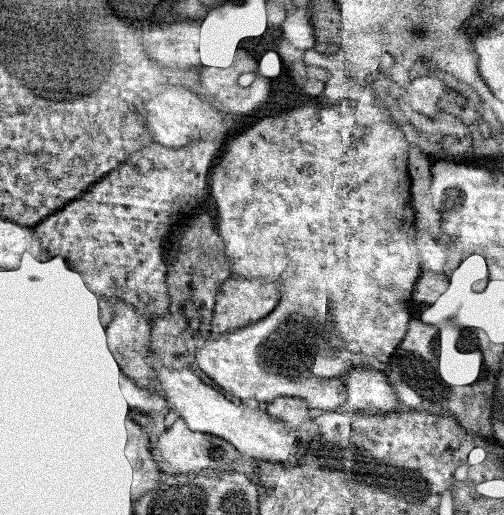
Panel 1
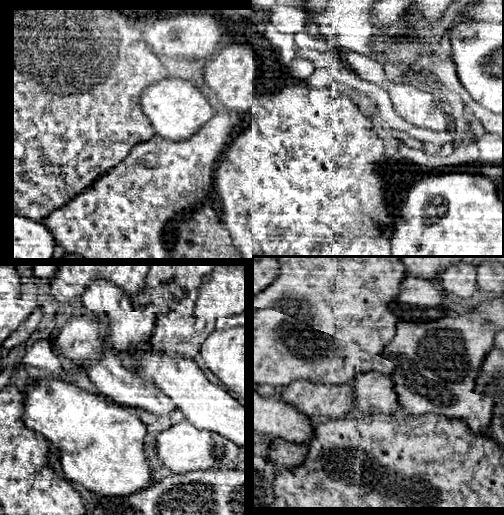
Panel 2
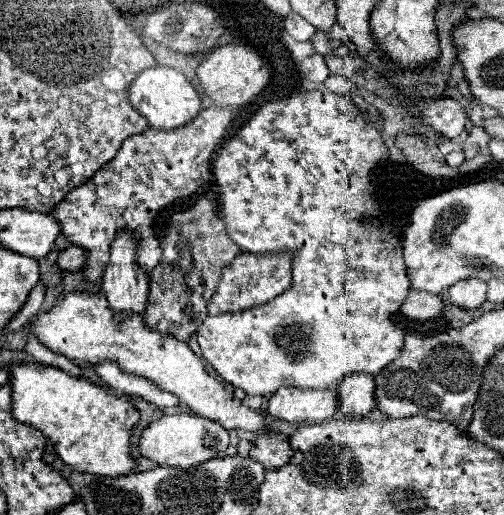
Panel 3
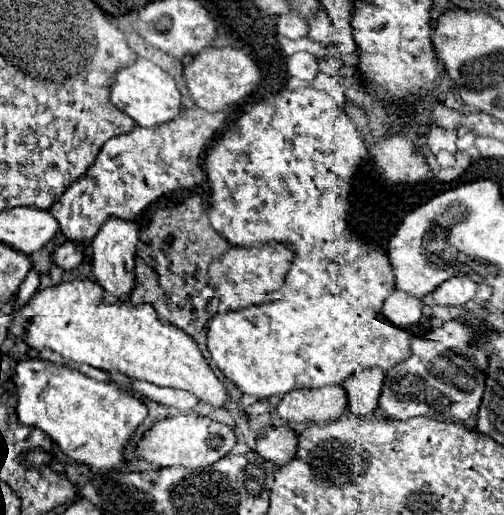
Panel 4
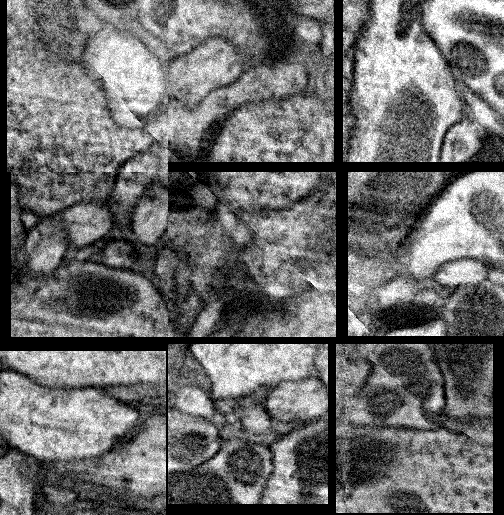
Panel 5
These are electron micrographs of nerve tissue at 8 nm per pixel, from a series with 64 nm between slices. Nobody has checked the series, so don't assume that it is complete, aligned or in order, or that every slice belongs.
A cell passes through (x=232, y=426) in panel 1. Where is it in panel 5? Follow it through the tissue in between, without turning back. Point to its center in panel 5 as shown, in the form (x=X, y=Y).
(x=84, y=319)

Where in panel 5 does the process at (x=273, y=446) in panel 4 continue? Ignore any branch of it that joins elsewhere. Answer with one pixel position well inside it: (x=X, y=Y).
(x=253, y=416)

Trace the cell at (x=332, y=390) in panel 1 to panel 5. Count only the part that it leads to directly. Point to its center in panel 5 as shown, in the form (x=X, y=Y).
(x=291, y=402)

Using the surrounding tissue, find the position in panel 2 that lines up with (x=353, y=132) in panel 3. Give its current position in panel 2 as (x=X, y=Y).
(x=339, y=127)

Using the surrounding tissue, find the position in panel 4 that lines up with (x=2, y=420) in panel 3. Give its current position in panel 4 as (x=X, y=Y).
(x=13, y=420)

